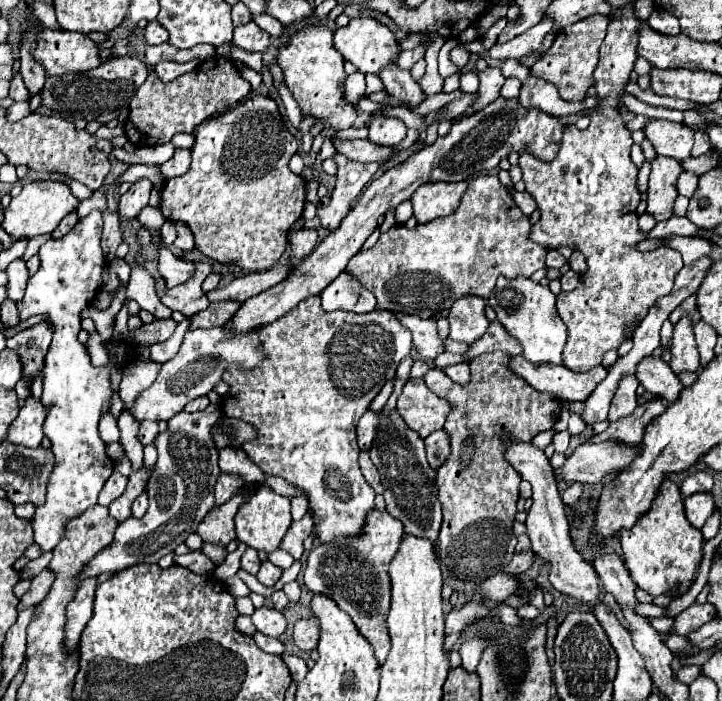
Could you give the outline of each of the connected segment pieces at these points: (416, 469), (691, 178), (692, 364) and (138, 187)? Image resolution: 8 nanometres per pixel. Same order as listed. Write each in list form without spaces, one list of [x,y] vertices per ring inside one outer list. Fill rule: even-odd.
[[[397,410],[391,412],[389,418],[381,418],[377,438],[369,454],[385,486],[383,496],[387,502],[387,512],[403,522],[407,534],[415,534],[437,542],[441,526],[441,504],[435,488],[435,470],[429,466],[425,458],[425,446],[421,436],[407,428]]]
[[[683,172],[683,176],[679,176],[679,180],[677,180],[679,194],[691,198],[691,196],[695,194],[695,190],[697,190],[697,180],[699,180],[699,178],[697,178],[695,174],[691,174],[691,172]]]
[[[681,318],[673,328],[673,346],[671,346],[671,370],[681,372],[699,372],[699,352],[693,338],[691,320]]]
[[[139,178],[137,182],[131,184],[131,188],[121,196],[119,202],[119,216],[121,220],[133,220],[143,206],[149,204],[149,192],[151,192],[151,182],[147,178]]]

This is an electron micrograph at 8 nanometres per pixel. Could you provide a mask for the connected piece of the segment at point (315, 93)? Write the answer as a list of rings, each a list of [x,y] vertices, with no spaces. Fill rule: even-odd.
[[[311,26],[303,28],[293,40],[279,50],[277,64],[283,68],[285,82],[293,92],[303,116],[313,116],[317,120],[325,120],[331,128],[353,128],[357,118],[357,108],[351,106],[343,96],[345,86],[345,70],[343,70],[343,56],[333,46],[333,32],[327,26]]]

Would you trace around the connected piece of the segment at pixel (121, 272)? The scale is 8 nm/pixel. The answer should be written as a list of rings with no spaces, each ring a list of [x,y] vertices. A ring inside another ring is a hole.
[[[115,258],[109,265],[110,269],[115,272],[118,278],[127,284],[130,278],[131,267],[128,265],[123,258]]]

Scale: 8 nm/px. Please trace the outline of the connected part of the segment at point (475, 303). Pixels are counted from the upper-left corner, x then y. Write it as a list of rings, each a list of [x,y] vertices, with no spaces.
[[[477,296],[459,298],[451,306],[449,318],[447,318],[449,326],[451,326],[449,338],[457,340],[457,342],[465,342],[465,344],[477,342],[489,326],[489,320],[485,316],[485,304],[487,302]]]

